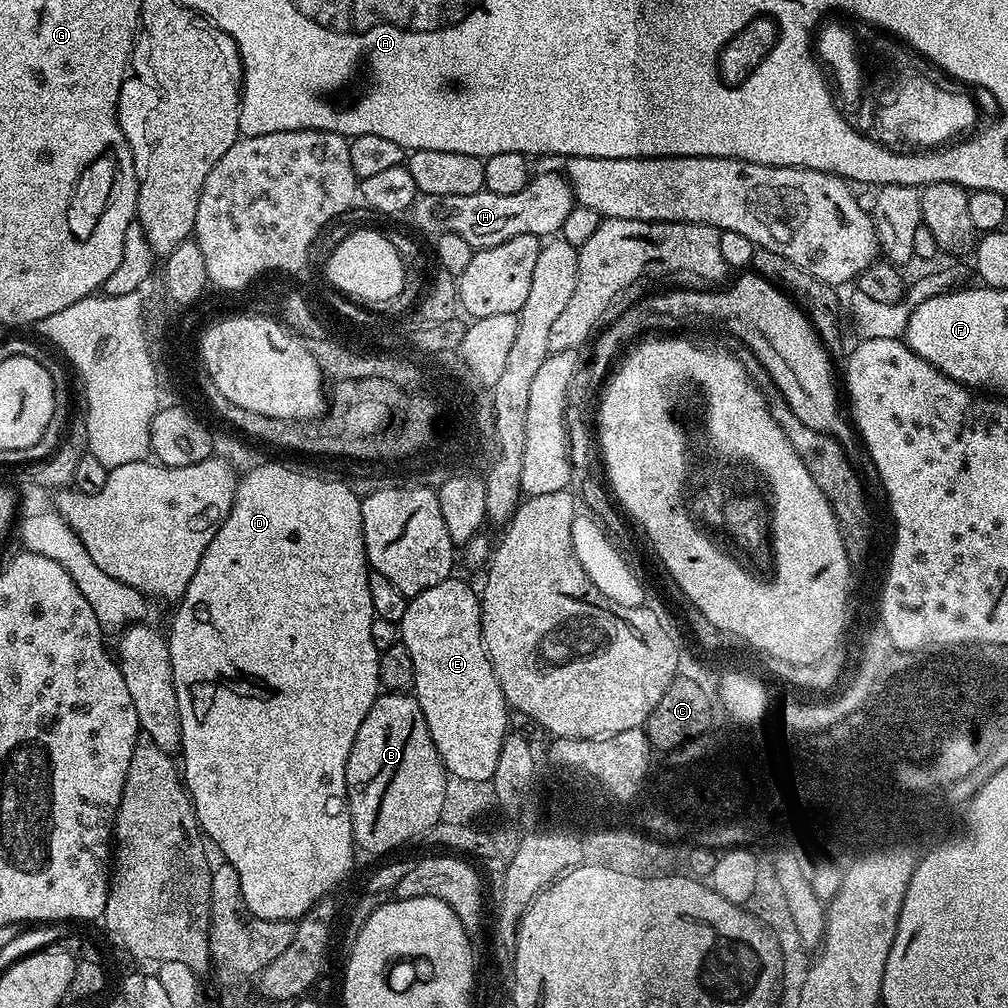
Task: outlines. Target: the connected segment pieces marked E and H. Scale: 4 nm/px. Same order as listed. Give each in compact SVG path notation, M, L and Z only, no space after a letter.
M449 578L422 590L411 597L398 625L399 643L406 646L414 666L412 688L418 706L426 718L430 738L442 758L445 769L454 768L462 776L480 777L495 772L498 754L501 753L508 727L508 701L504 699L492 663L484 650L484 639L480 629L480 597L477 589L472 589L464 580Z
M556 172L533 175L518 194L494 194L481 190L453 196L421 195L410 209L410 217L424 232L458 234L458 238L470 242L473 250L498 246L518 234L552 238L559 233L562 222L566 222L566 214L570 214L574 206L572 188L567 179Z

